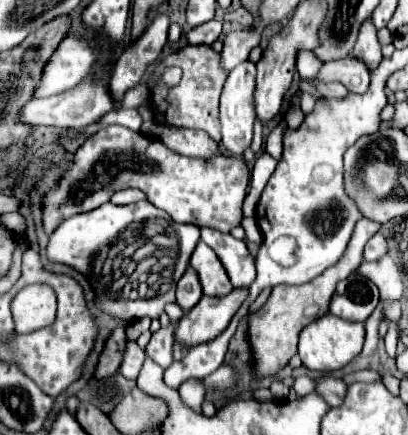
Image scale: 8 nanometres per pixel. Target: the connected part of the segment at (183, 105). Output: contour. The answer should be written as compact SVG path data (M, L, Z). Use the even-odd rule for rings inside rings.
M185 45L163 57L161 65L155 69L151 79L159 77L161 69L167 65L177 65L183 69L183 79L175 87L157 87L153 91L153 115L155 121L167 123L171 119L173 127L203 129L215 141L221 141L221 123L219 123L219 95L227 79L227 71L221 65L221 55L211 45Z

